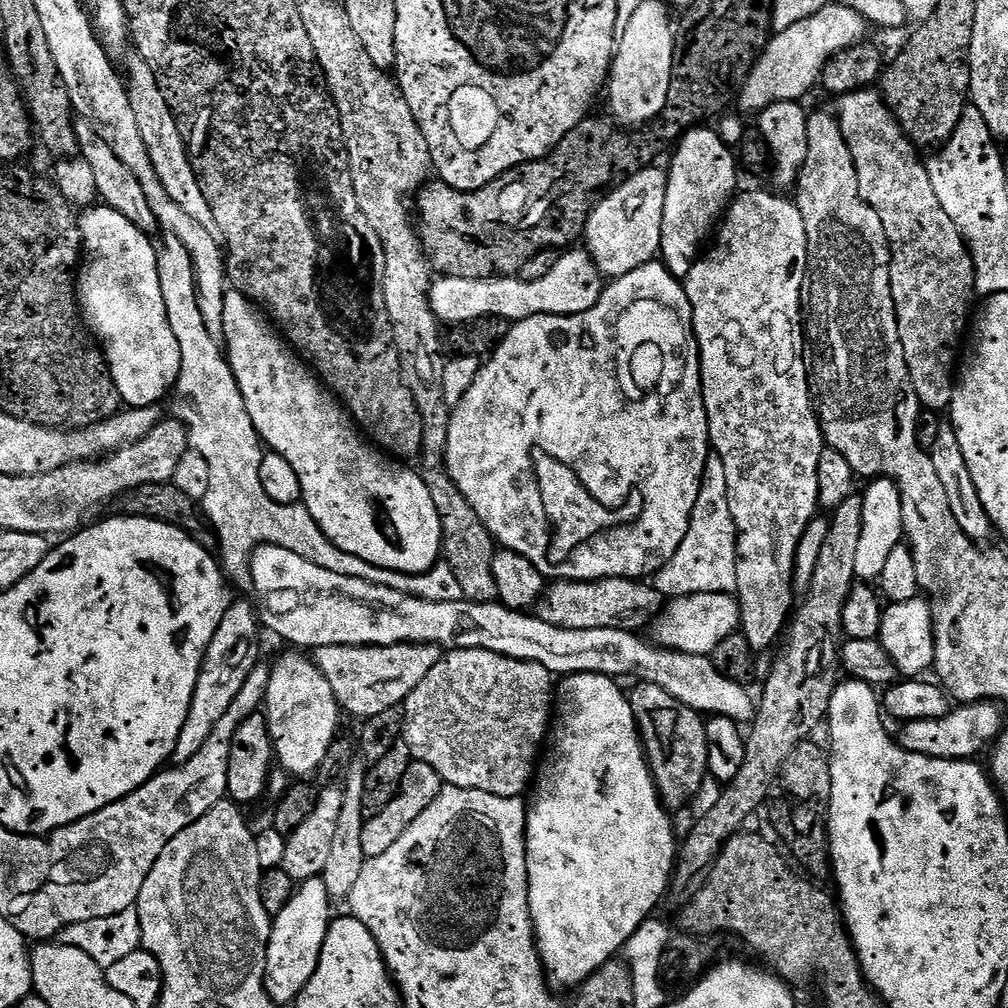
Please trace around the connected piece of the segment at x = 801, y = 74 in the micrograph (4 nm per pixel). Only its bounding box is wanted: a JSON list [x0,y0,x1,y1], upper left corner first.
[738,2,870,114]

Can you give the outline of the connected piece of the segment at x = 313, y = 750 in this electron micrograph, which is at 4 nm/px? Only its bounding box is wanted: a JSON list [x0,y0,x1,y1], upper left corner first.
[263,655,342,778]

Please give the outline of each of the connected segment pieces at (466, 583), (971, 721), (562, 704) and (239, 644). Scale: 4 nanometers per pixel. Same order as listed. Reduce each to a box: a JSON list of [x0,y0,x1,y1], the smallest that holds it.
[[430,486,497,604],[898,702,1004,760],[524,672,678,989],[172,599,262,765]]

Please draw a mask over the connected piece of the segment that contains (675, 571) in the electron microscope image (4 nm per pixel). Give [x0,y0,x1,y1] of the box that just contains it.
[654,447,736,598]

